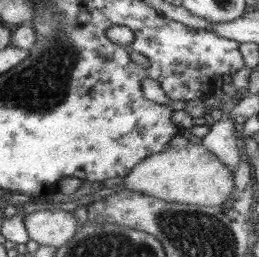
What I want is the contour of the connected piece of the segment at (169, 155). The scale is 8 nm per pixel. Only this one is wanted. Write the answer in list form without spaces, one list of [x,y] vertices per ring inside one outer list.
[[[193,144],[181,149],[170,148],[161,154],[143,159],[134,170],[124,176],[122,187],[128,191],[142,192],[168,203],[216,207],[222,206],[234,189],[232,171],[204,144]]]

